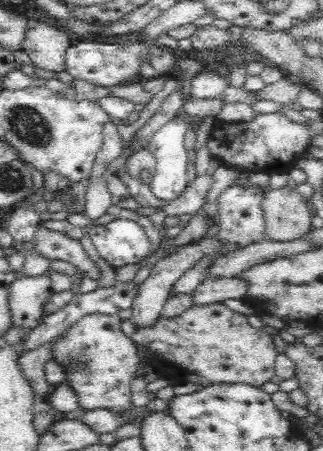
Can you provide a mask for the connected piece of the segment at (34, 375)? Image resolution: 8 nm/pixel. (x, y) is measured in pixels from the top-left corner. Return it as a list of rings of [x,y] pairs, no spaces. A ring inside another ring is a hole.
[[[46,343],[34,351],[28,351],[18,356],[17,367],[24,379],[28,380],[34,397],[43,400],[45,395],[52,393],[54,387],[44,377],[44,364],[51,359],[51,343]]]

